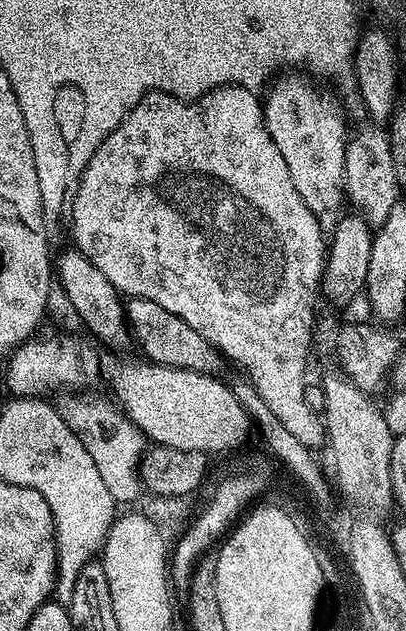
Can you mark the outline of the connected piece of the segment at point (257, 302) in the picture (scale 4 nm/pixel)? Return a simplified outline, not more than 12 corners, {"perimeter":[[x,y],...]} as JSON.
{"perimeter":[[240,85],[100,143],[76,249],[311,451],[328,241]]}

